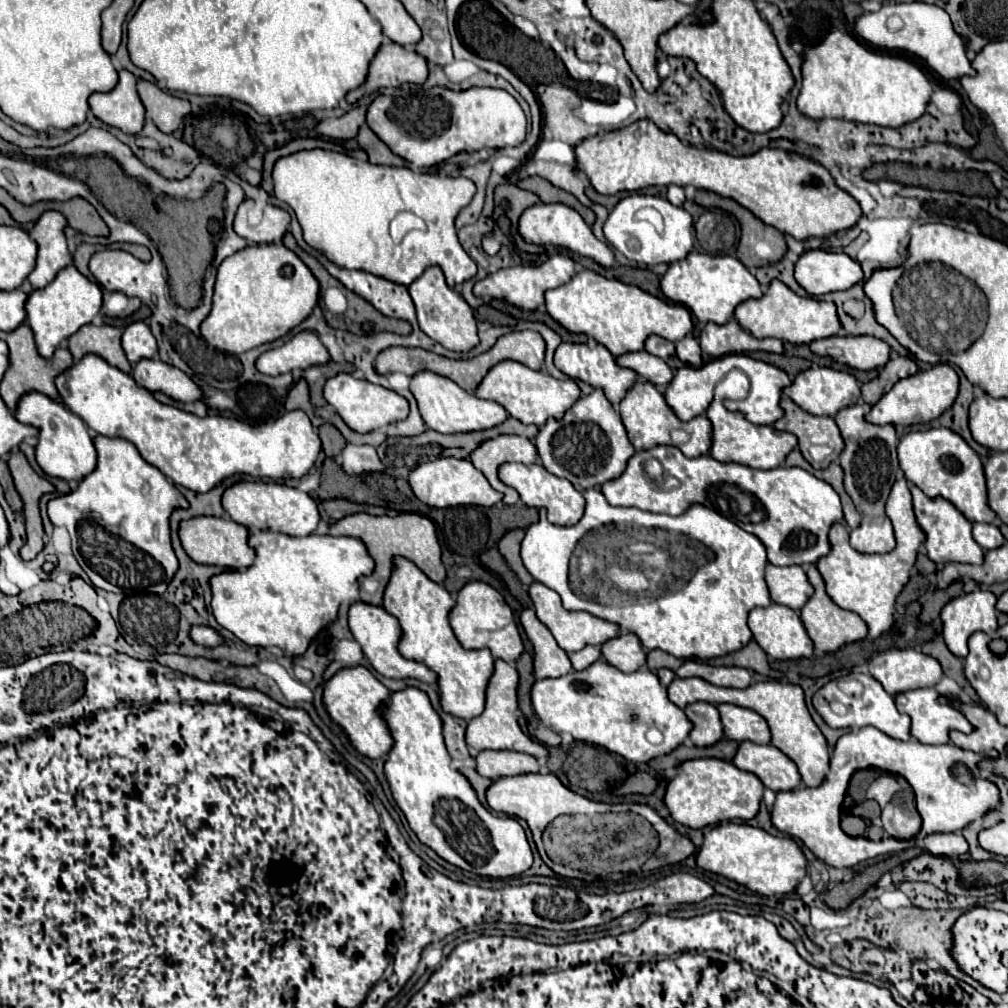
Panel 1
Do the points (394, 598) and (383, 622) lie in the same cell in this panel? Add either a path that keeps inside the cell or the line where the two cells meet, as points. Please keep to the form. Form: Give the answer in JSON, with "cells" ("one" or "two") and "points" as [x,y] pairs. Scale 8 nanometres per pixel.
{"cells":"two","points":[[382,606],[387,613],[396,617],[399,622],[401,628],[401,640],[397,645],[399,653],[405,659],[426,665],[437,674],[437,681]]}

